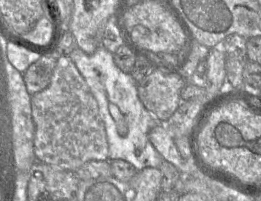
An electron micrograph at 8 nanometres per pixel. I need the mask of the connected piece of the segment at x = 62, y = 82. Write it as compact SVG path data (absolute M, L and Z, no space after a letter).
M57 56L50 83L44 90L31 95L31 108L35 124L34 152L38 161L75 172L88 161L108 160L106 132L97 101L69 56Z

